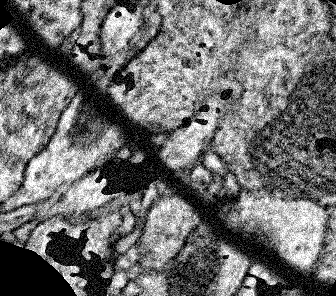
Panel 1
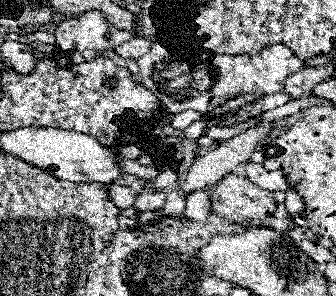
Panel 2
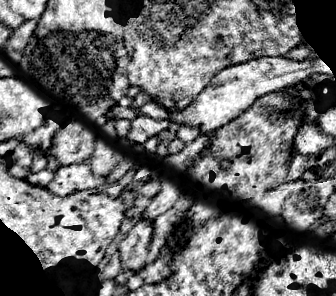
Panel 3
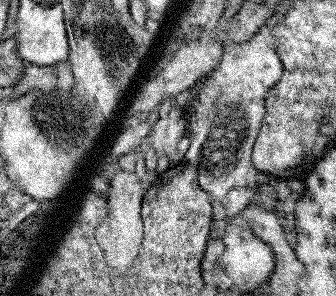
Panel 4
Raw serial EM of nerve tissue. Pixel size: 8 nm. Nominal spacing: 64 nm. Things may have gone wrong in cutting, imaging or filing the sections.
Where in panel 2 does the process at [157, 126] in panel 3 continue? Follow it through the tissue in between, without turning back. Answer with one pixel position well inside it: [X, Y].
[163, 180]

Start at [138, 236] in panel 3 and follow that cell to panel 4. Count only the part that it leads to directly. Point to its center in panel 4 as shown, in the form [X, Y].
[251, 16]

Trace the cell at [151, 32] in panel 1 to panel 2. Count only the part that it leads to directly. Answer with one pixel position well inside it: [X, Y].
[16, 56]

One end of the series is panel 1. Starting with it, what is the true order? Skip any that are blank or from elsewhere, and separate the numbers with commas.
1, 4, 2, 3

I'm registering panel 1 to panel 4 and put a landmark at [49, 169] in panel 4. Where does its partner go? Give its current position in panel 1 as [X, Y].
[294, 223]

